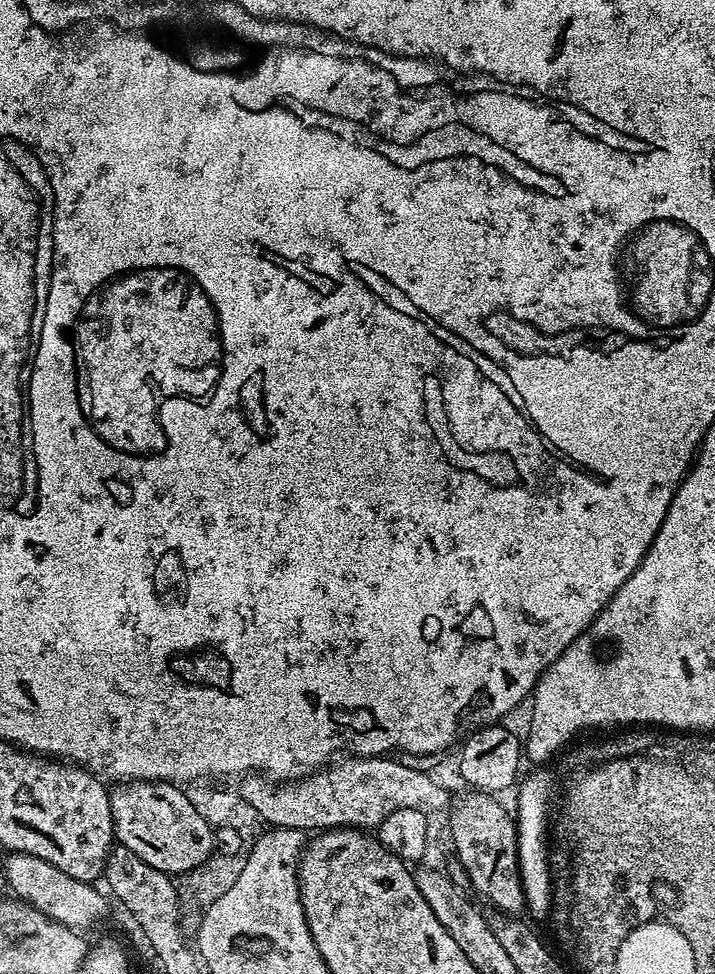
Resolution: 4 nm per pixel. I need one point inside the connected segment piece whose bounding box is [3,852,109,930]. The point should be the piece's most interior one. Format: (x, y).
(76, 903)

